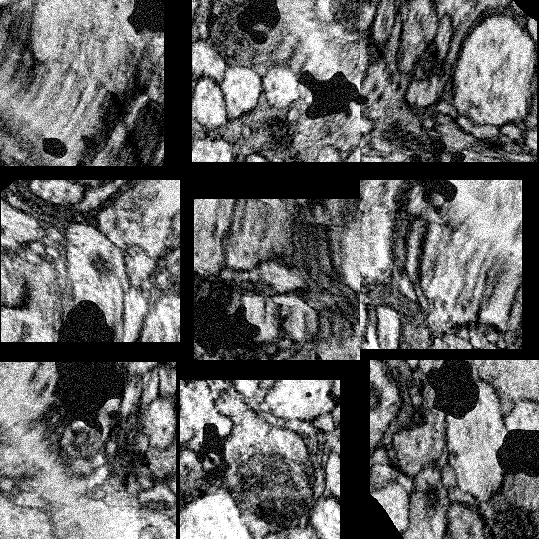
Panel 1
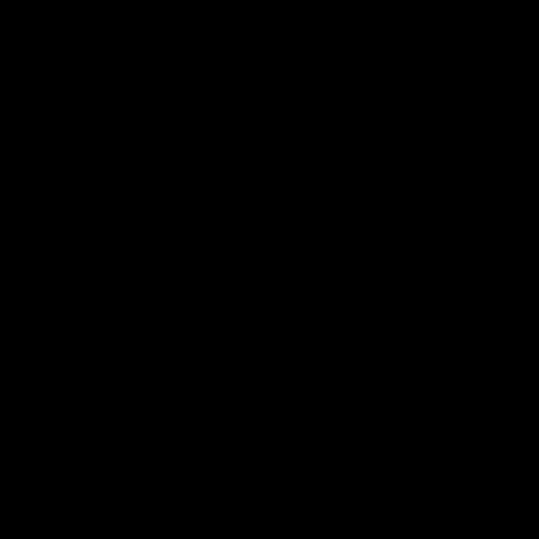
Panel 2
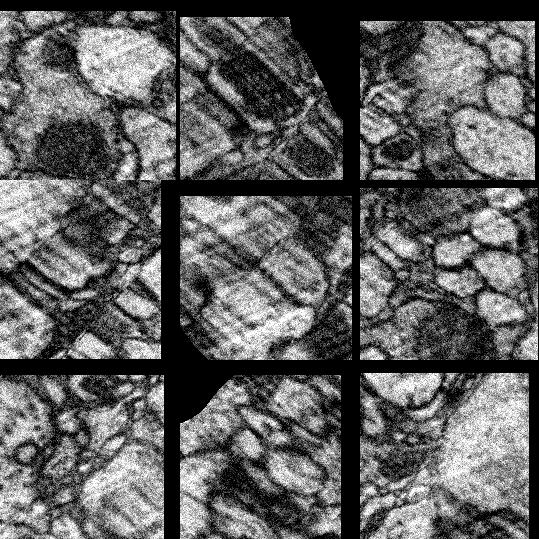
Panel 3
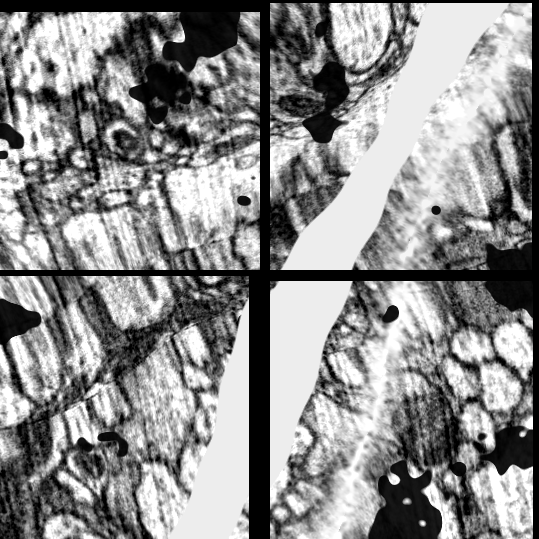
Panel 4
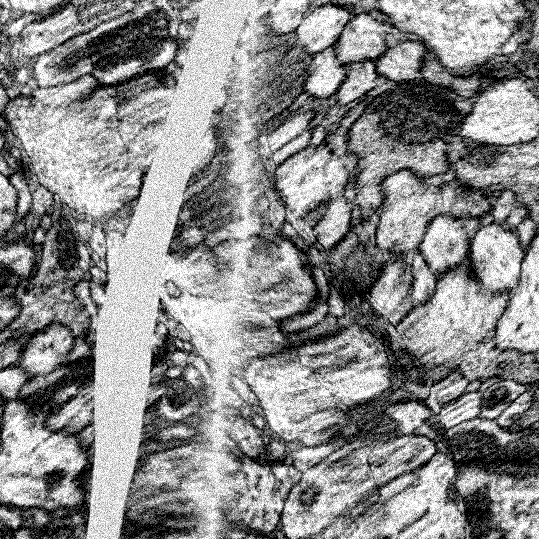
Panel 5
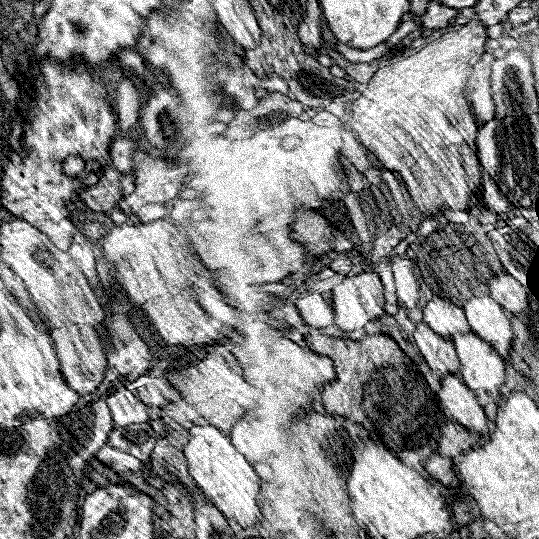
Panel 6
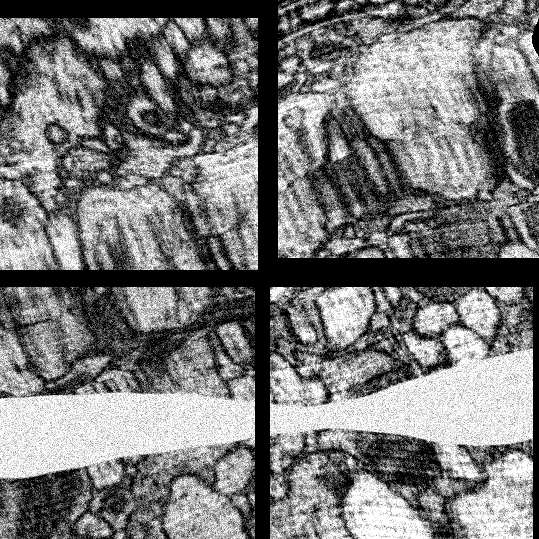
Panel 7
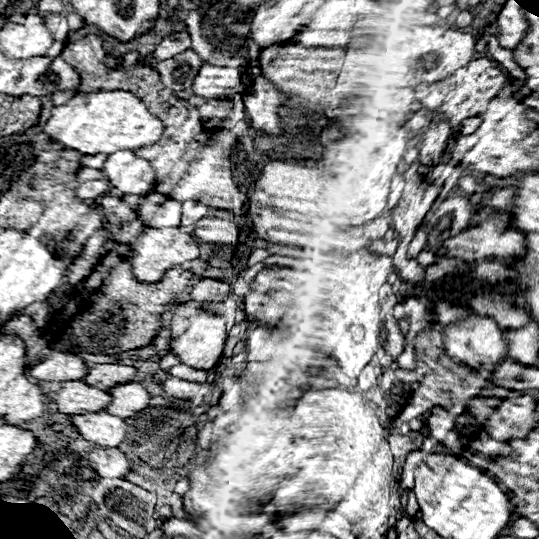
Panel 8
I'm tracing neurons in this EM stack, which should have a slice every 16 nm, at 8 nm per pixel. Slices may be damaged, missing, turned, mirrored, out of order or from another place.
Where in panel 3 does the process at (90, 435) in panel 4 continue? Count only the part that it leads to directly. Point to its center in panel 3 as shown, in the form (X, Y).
(376, 127)

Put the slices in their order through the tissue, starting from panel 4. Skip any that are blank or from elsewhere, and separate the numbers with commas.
4, 6, 3, 5, 8, 1, 7

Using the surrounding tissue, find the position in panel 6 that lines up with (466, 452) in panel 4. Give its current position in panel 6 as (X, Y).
(453, 434)

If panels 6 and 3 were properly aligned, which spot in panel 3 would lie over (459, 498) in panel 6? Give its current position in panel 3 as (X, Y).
(169, 27)

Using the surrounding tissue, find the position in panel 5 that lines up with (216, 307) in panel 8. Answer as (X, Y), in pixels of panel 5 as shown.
(314, 216)

